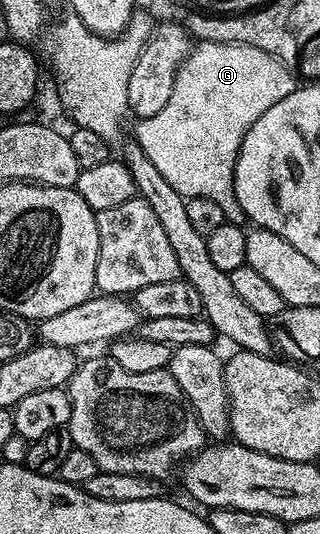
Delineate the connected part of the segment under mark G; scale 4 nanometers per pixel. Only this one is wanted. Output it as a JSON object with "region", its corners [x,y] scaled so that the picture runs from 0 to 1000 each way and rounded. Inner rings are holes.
{"region":[[[622,79],[553,127],[528,191],[488,215],[422,232],[416,260],[541,356],[578,371],[666,371],[691,386],[700,414],[756,421],[766,406],[734,369],[734,305],[753,266],[791,228],[922,163],[925,137],[803,86]]]}

